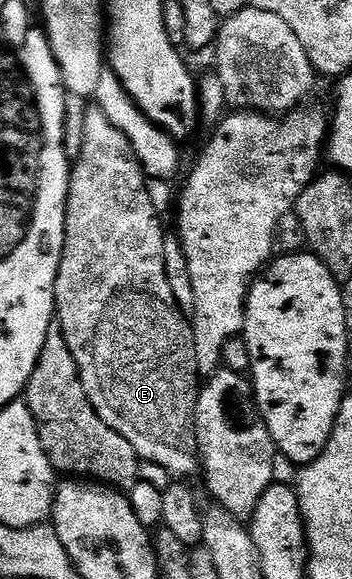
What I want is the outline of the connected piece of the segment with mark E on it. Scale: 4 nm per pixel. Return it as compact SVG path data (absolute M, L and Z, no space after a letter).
M91 107L82 121L82 150L78 153L78 161L73 162L70 171L70 190L66 196L66 231L62 234L62 252L58 258L58 274L54 280L54 311L56 325L60 330L64 343L72 355L78 368L78 378L84 387L86 397L91 407L128 443L143 462L150 462L164 468L175 478L186 477L196 469L196 457L192 452L192 430L194 428L194 402L196 400L196 385L194 389L194 330L191 322L184 314L183 306L172 295L172 287L168 283L166 274L166 260L164 259L165 238L162 237L162 225L158 222L159 210L155 208L153 199L148 191L148 178L141 165L134 160L130 152L128 139L112 123L102 110Z

